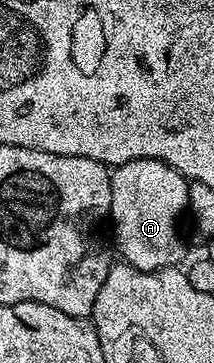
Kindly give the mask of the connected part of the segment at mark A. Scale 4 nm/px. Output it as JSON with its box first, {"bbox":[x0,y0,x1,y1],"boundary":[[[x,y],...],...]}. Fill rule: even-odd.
{"bbox":[109,158,190,270],"boundary":[[[155,158],[128,160],[128,164],[113,167],[110,175],[112,184],[112,204],[110,205],[109,225],[112,227],[112,242],[123,254],[125,265],[138,270],[165,270],[179,265],[186,254],[186,246],[178,239],[178,217],[187,209],[190,201],[190,182],[168,164]]]}

